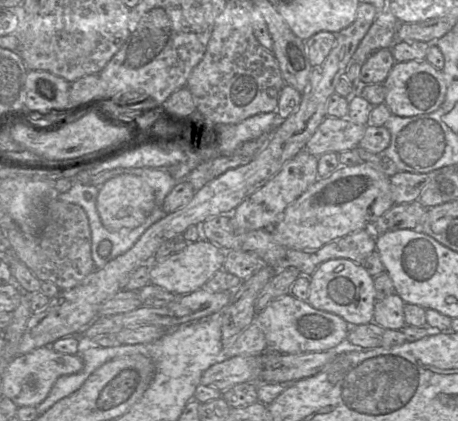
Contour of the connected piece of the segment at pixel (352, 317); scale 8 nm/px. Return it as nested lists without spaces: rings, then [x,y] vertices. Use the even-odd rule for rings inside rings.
[[[343,258],[330,259],[321,263],[309,279],[307,302],[315,309],[338,315],[351,326],[373,321],[376,302],[374,277],[369,275],[362,264]]]

